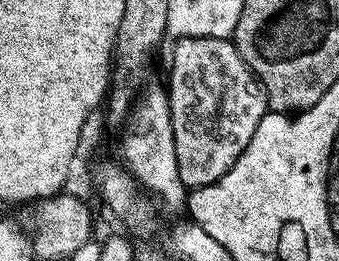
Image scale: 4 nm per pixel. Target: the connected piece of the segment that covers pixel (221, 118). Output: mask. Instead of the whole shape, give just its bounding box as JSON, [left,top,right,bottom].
[167,37,267,189]

